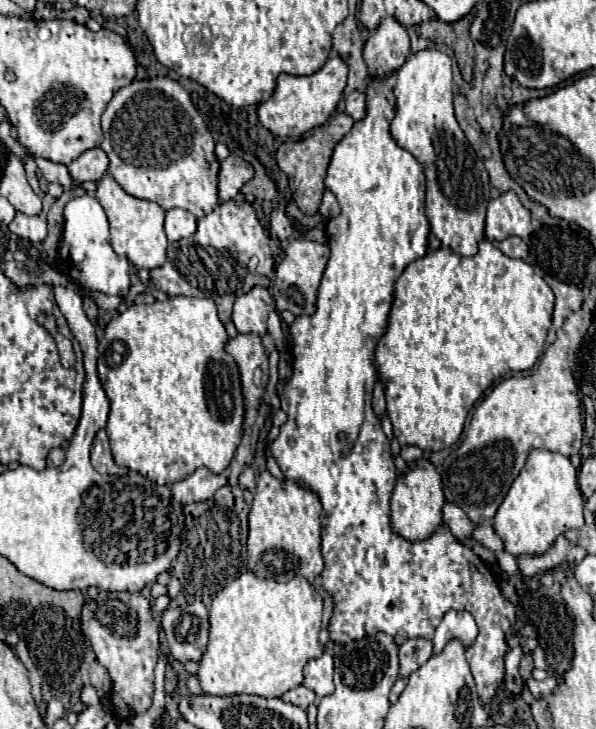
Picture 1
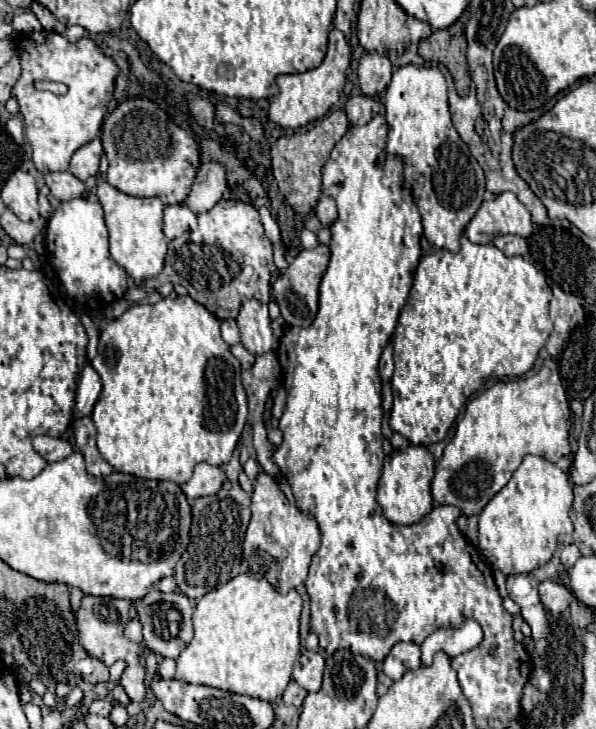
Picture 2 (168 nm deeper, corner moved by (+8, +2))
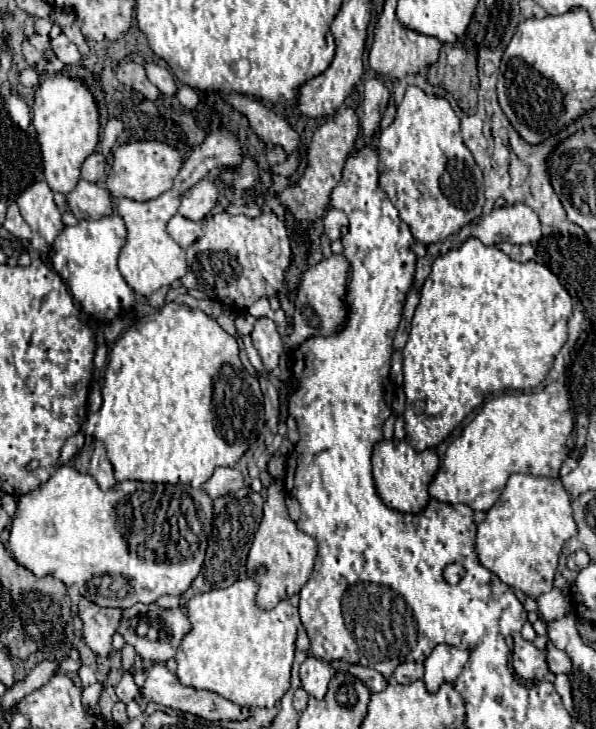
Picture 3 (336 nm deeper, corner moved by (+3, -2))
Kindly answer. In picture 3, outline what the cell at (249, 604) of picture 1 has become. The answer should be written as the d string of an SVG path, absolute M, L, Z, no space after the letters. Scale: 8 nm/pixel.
M243 579L225 589L197 593L187 603L191 631L183 635L175 655L175 673L183 685L213 691L241 707L273 707L283 697L291 679L299 611L287 599L275 609L257 609L255 593L257 583Z

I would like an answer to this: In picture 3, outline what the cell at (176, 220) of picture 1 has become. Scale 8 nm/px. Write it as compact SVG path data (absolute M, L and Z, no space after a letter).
M175 215L169 223L167 223L167 233L183 247L187 249L189 245L193 245L199 237L201 237L201 223L189 221L181 215Z

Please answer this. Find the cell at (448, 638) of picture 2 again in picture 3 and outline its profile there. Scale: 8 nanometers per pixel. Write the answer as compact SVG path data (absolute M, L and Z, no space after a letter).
M437 645L433 653L425 659L423 681L427 691L437 693L443 683L455 683L467 659L469 659L469 651L449 647L449 645Z

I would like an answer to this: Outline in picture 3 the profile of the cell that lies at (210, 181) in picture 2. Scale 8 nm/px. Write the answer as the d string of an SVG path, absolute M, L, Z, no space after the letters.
M203 179L183 193L179 215L191 221L203 221L215 203L217 203L217 185Z

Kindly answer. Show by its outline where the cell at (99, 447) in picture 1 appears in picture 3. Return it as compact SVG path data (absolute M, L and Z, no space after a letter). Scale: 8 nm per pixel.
M95 437L87 441L87 445L79 451L79 455L75 457L75 463L77 463L77 469L83 473L89 473L103 491L111 489L117 483L113 477L113 465L105 455L105 445Z

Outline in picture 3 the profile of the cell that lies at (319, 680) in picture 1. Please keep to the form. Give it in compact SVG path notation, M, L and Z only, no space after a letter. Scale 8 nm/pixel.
M309 655L301 665L301 687L315 699L323 699L327 693L327 685L333 677L333 669L323 659Z

